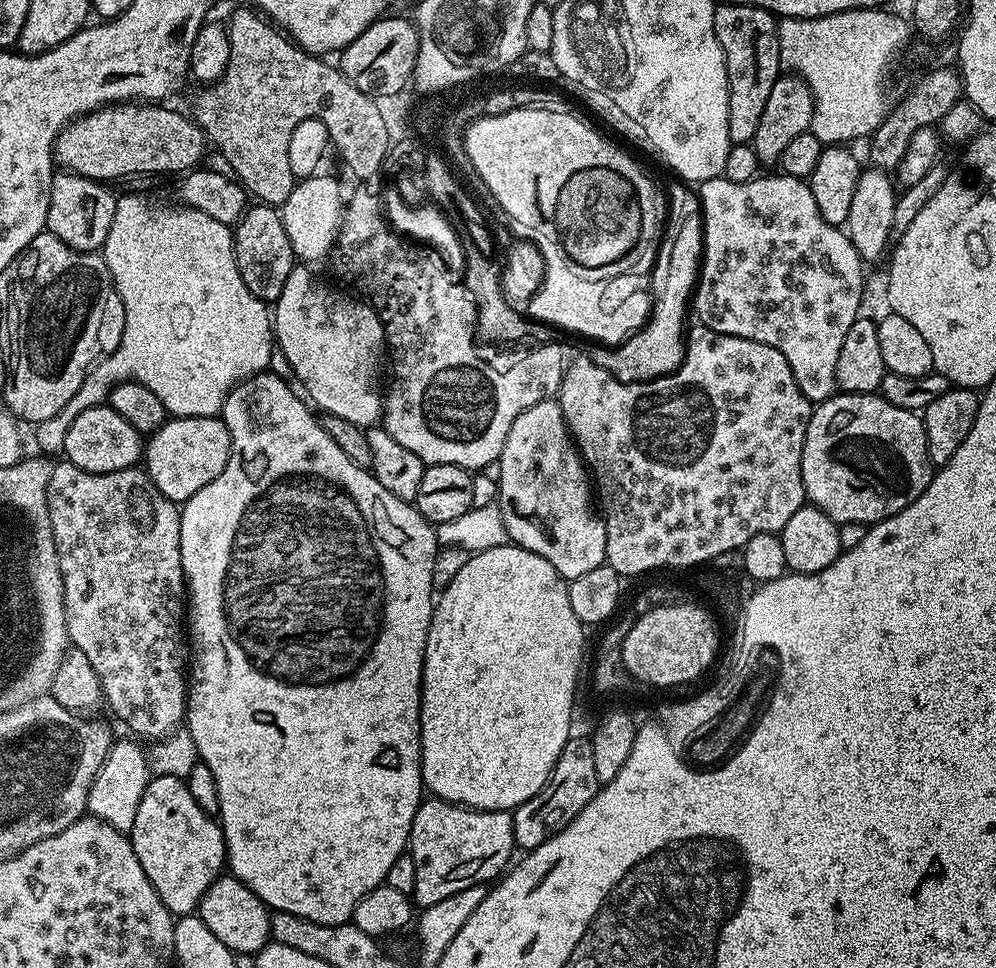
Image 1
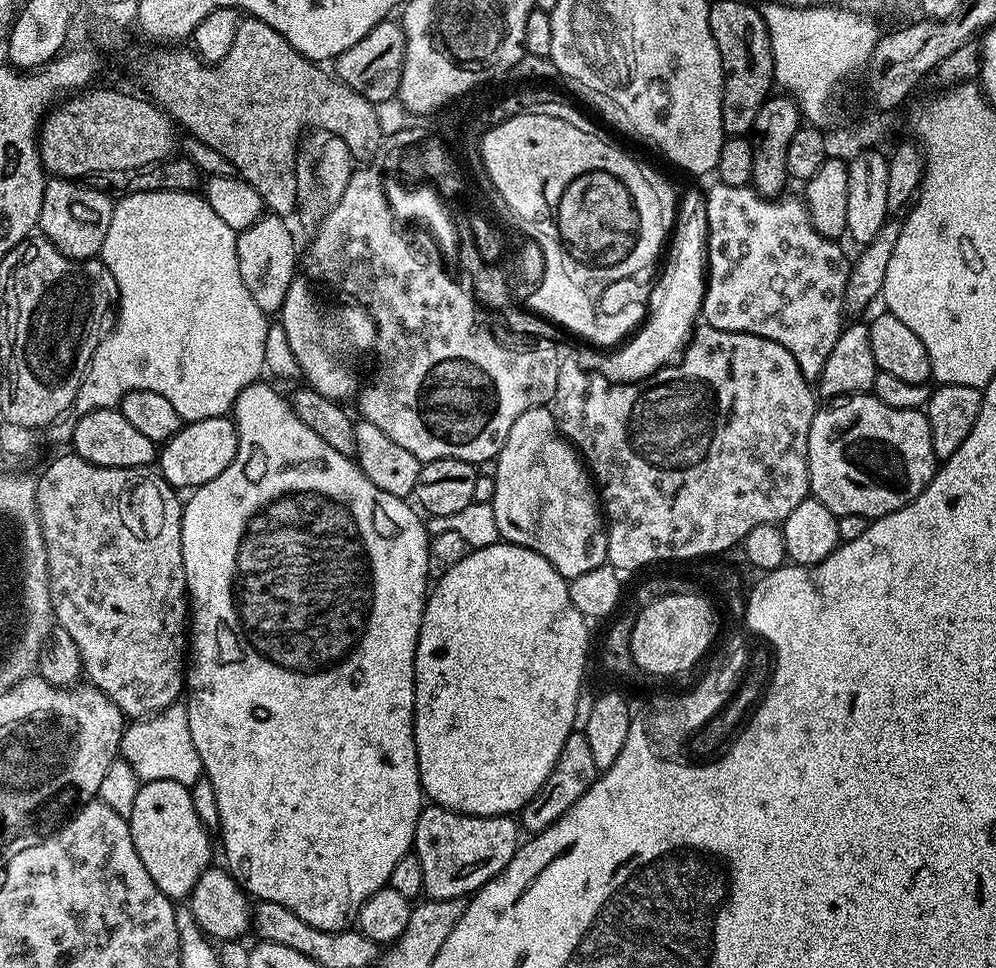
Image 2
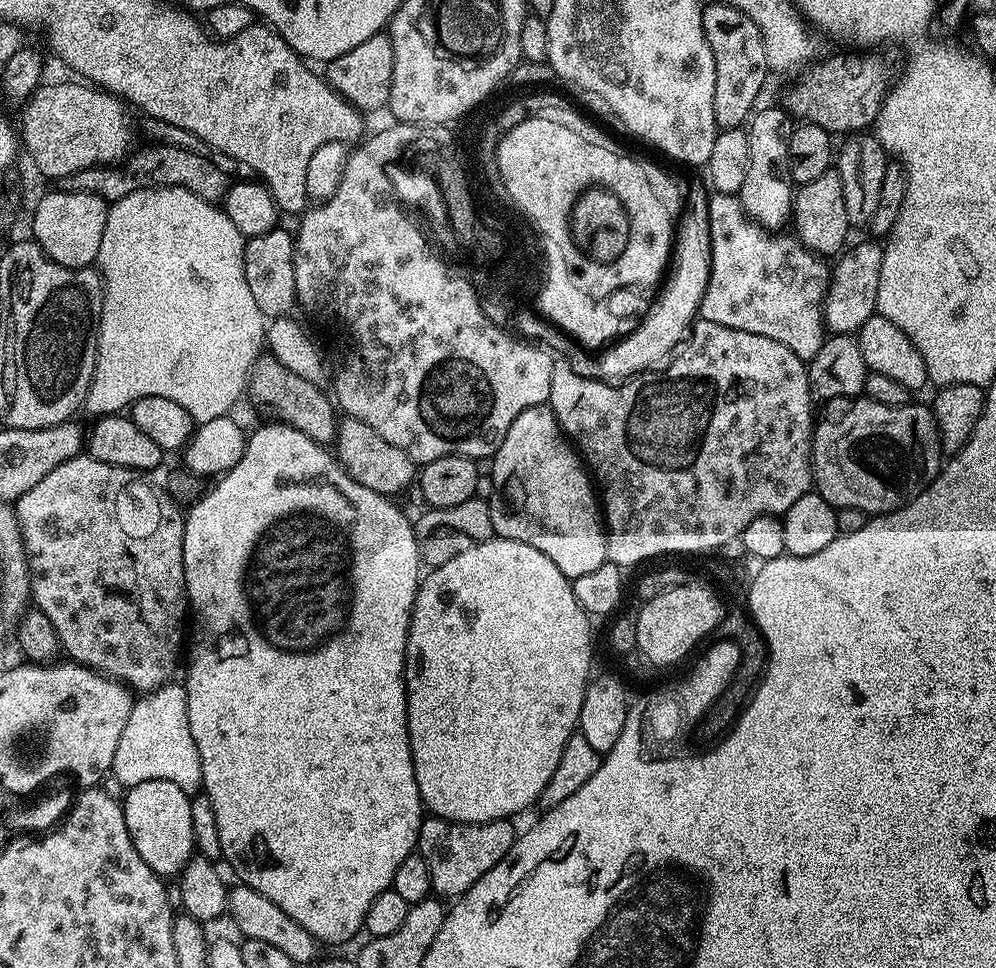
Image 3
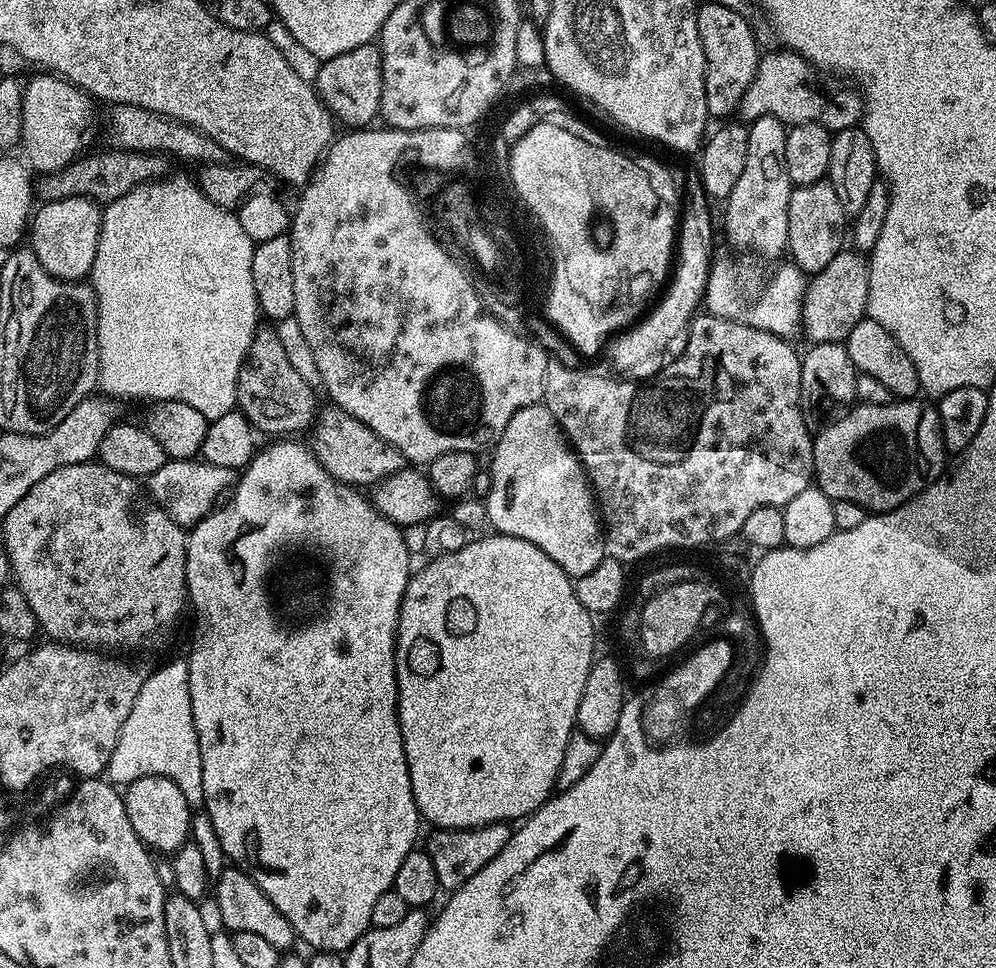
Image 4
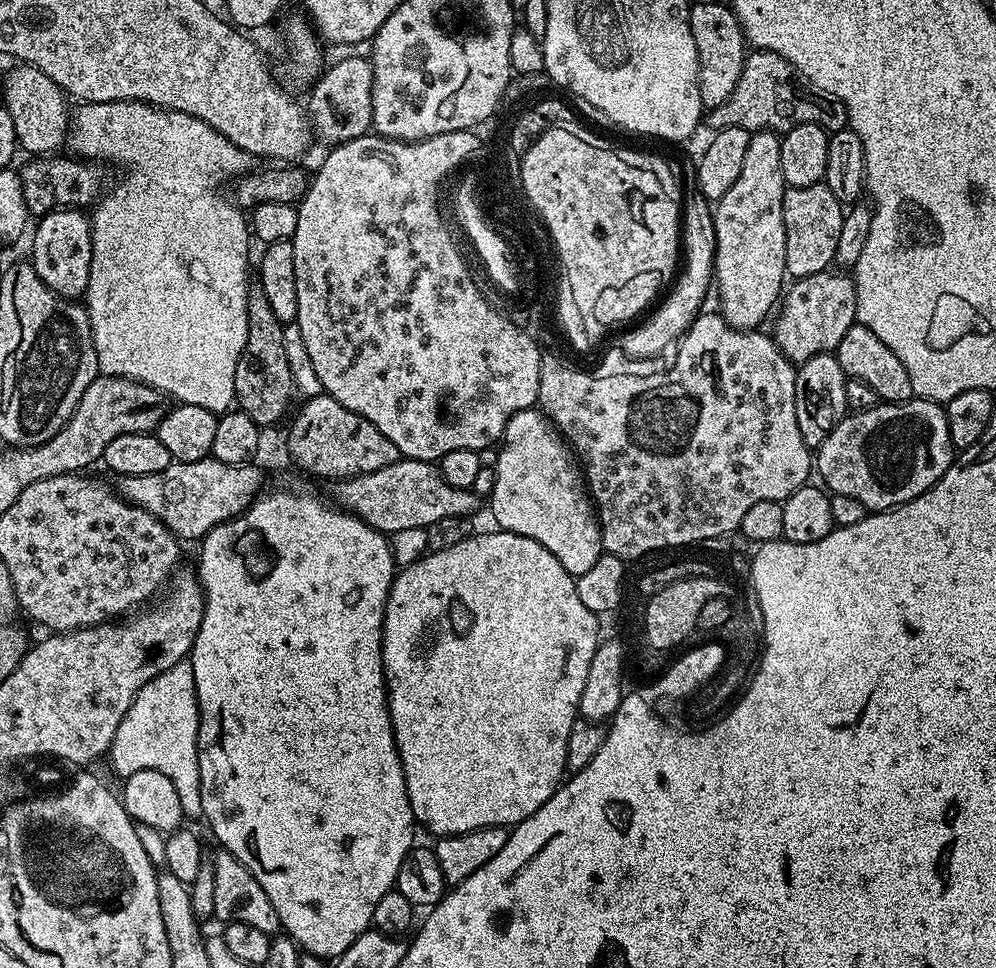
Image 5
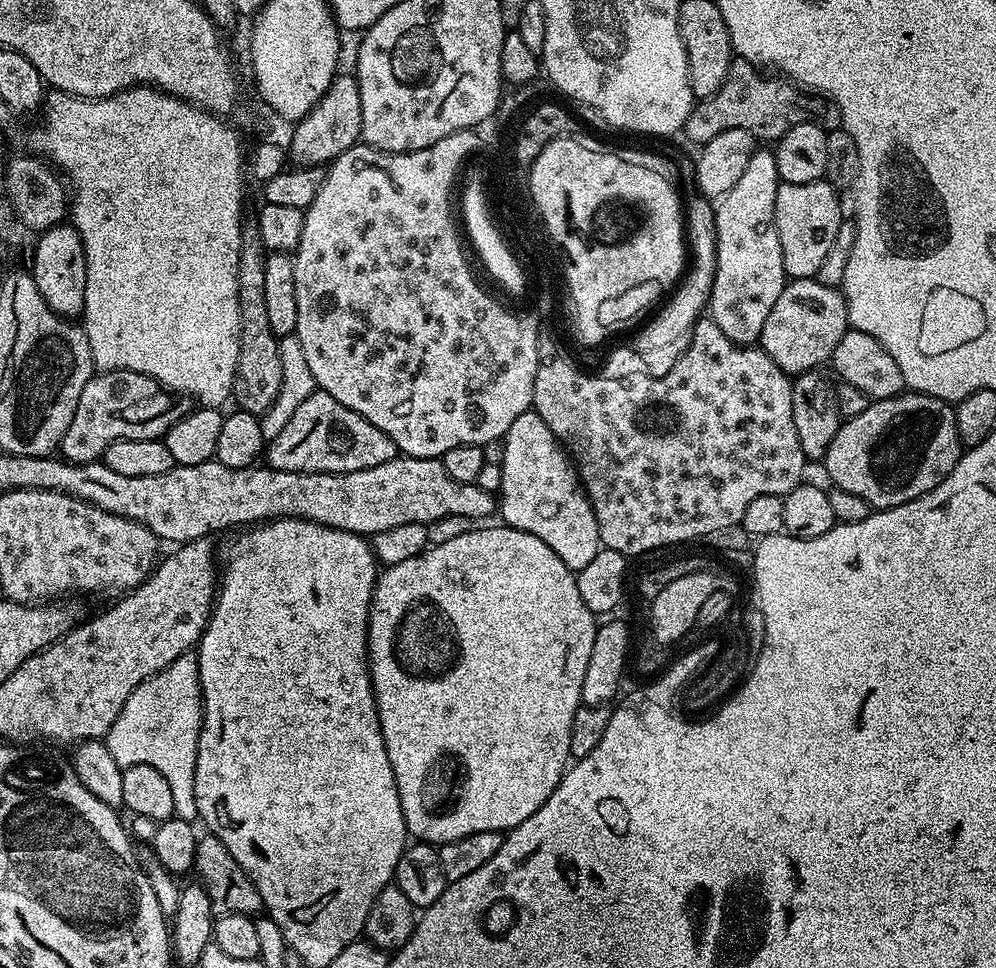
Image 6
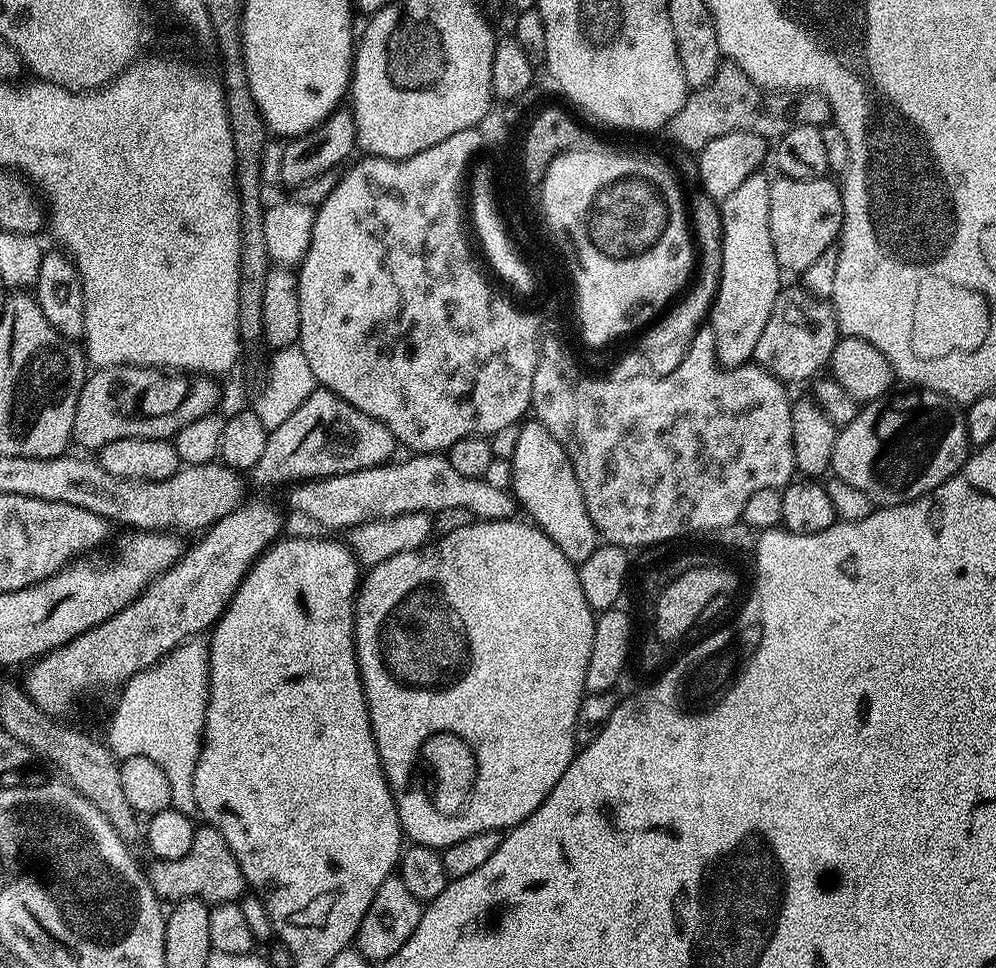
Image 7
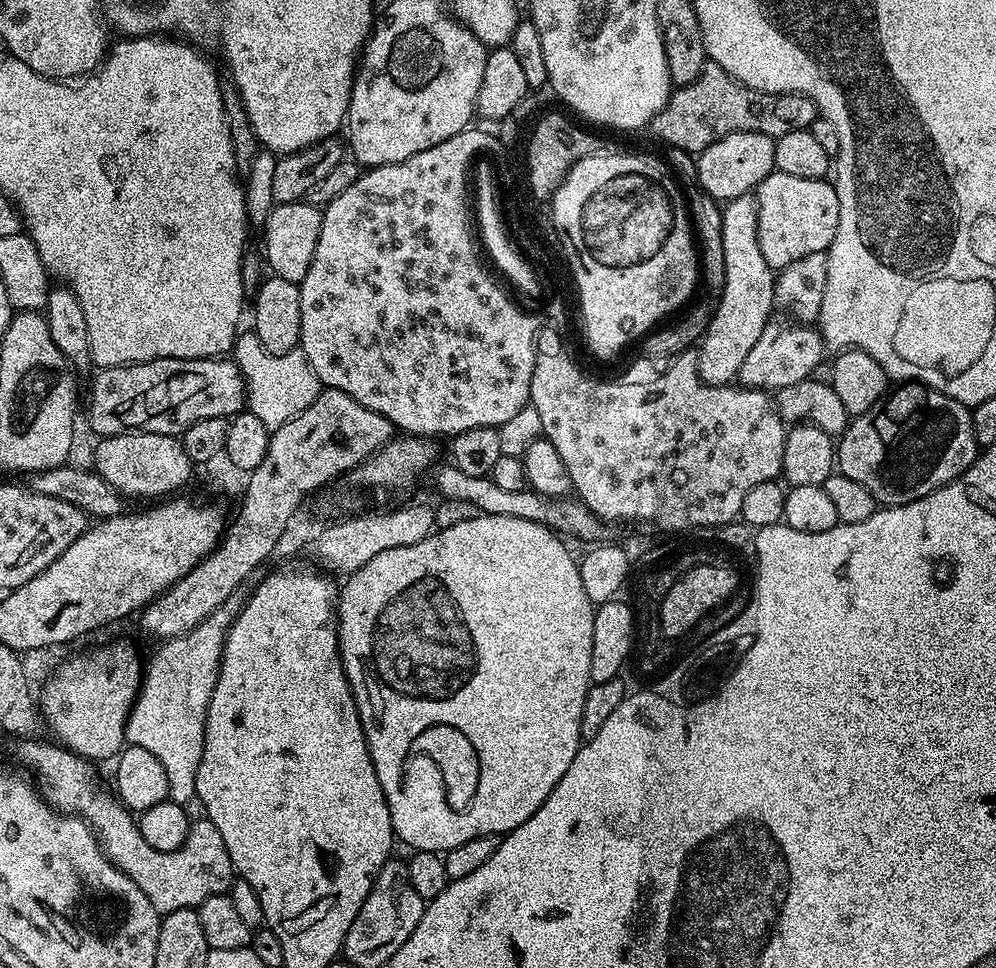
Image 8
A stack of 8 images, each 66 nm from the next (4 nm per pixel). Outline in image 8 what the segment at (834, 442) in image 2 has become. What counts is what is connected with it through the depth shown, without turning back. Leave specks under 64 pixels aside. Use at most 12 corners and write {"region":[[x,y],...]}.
{"region":[[904,382],[849,423],[839,475],[909,504],[976,461],[969,408]]}

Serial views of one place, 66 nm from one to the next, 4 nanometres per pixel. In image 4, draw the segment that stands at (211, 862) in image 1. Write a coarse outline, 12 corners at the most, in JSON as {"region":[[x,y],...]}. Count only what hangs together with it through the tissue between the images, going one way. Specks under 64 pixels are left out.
{"region":[[161,776],[123,789],[126,818],[153,853],[190,836],[193,809]]}

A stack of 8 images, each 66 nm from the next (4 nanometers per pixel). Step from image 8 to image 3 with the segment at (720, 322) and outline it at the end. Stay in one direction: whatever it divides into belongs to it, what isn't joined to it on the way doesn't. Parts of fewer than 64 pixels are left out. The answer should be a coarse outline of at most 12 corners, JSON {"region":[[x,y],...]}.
{"region":[[762,108],[746,124],[750,167],[738,195],[769,230],[789,223],[794,120]]}

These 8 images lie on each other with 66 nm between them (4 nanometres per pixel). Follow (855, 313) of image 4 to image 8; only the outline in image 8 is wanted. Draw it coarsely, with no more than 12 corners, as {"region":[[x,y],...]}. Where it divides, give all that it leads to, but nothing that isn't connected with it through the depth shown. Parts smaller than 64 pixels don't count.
{"region":[[807,323],[776,324],[742,362],[743,387],[809,379],[826,353]]}

